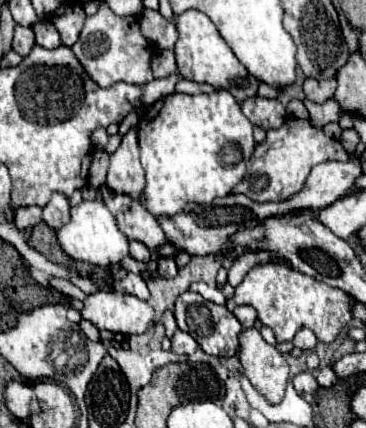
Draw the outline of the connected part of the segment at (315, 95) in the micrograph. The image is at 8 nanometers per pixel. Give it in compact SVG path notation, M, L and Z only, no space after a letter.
M306 78L304 82L304 92L306 92L306 98L316 102L316 104L322 104L326 102L328 98L334 96L334 90L336 90L338 82L336 78L330 78L330 80L316 80L316 78Z

